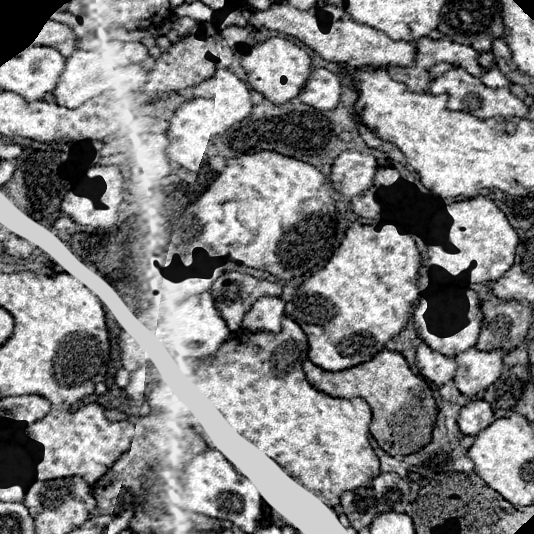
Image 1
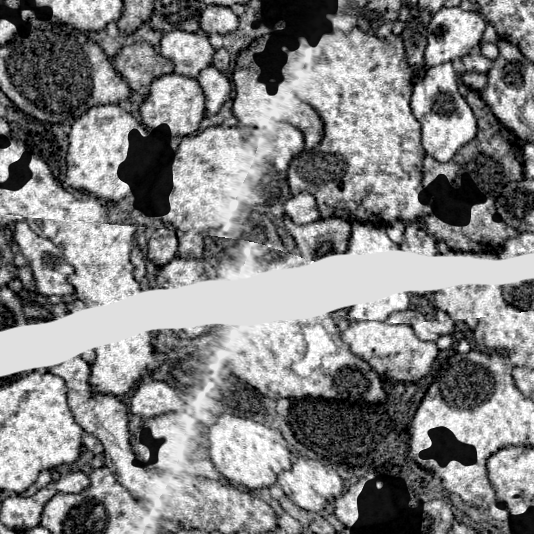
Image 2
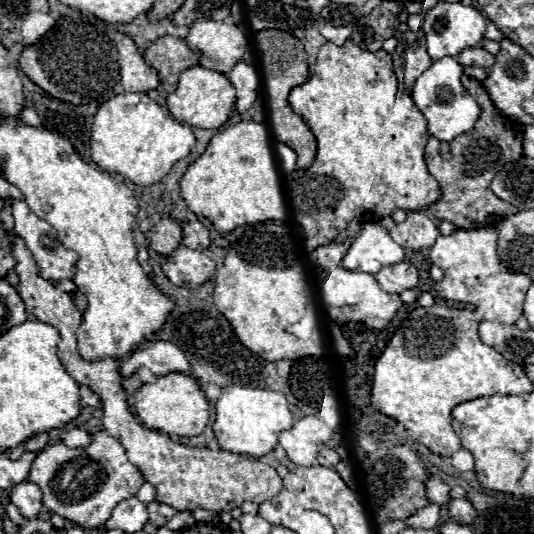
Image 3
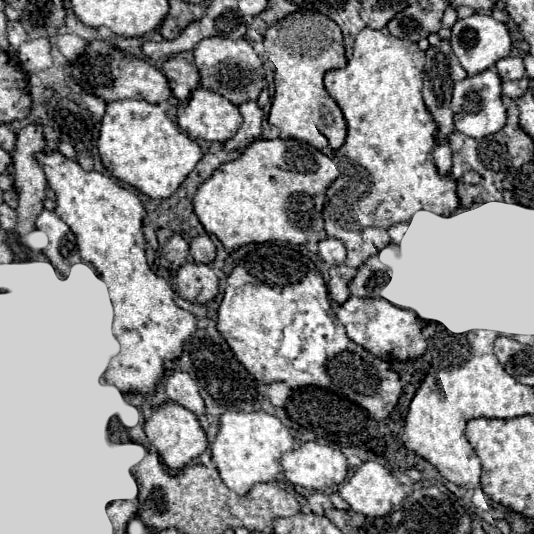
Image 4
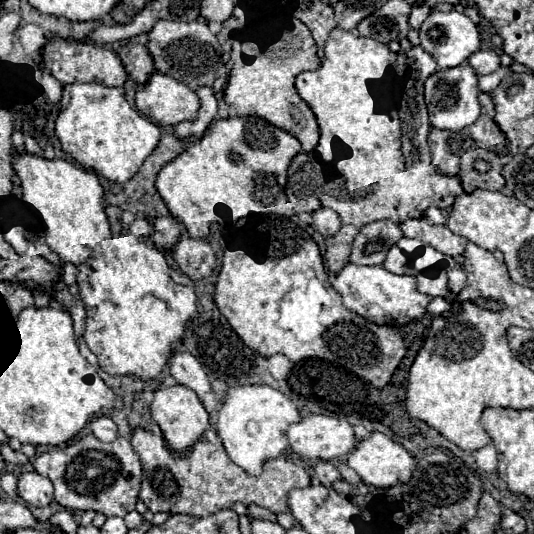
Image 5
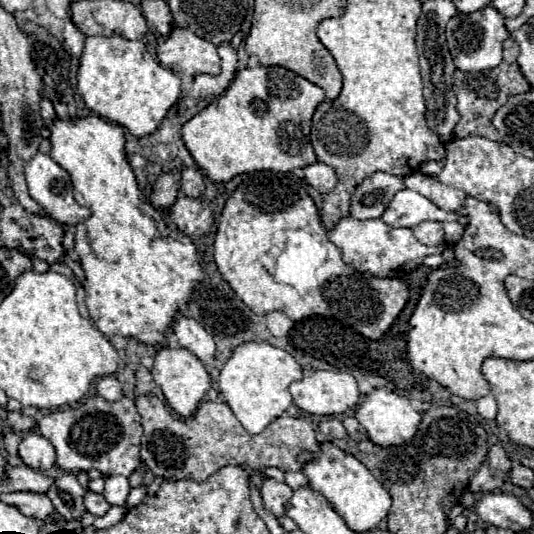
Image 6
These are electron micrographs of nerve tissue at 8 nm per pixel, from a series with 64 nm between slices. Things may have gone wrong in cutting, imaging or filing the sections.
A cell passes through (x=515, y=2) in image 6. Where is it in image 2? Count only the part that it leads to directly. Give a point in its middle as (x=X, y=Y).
(x=472, y=63)

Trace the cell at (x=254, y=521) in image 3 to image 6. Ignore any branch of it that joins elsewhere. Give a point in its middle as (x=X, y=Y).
(x=276, y=495)

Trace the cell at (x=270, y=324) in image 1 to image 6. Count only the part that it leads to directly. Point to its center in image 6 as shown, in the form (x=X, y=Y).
(x=319, y=174)

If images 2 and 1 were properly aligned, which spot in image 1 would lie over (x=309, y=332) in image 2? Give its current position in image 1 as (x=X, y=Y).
(x=249, y=236)

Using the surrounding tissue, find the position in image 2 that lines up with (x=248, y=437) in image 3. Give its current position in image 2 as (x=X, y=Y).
(x=246, y=470)

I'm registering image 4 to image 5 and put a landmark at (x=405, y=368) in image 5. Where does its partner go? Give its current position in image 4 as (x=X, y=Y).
(x=404, y=402)

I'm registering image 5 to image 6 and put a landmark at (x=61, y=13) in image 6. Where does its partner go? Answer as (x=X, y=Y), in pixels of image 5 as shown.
(x=39, y=58)

